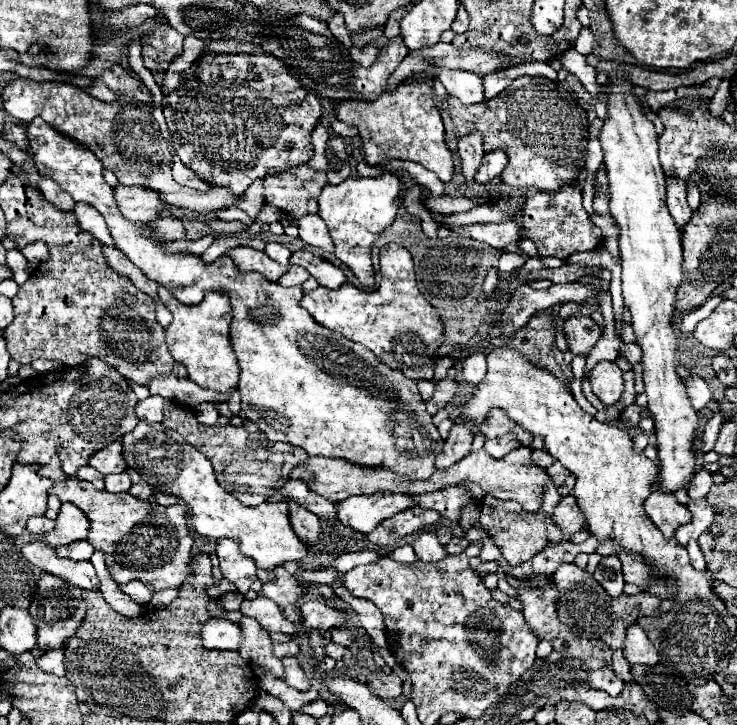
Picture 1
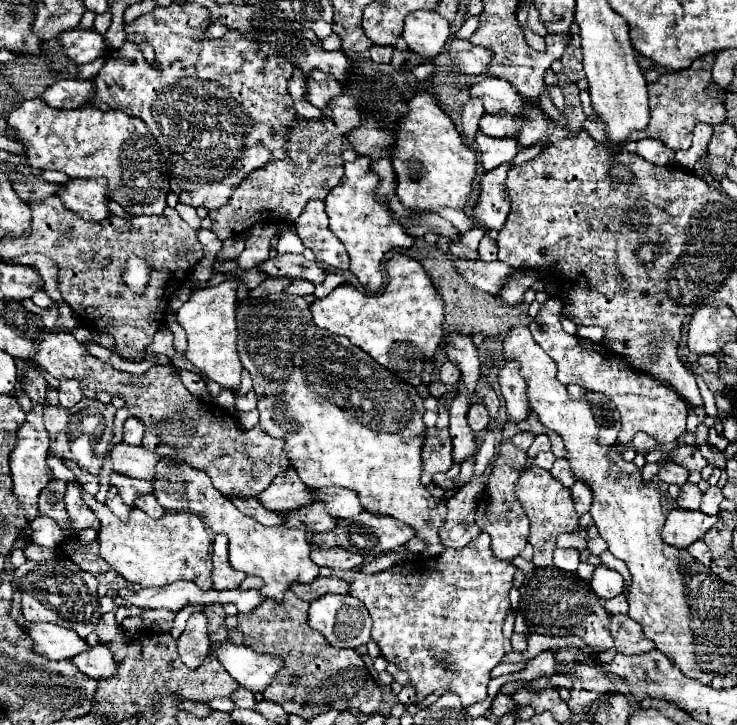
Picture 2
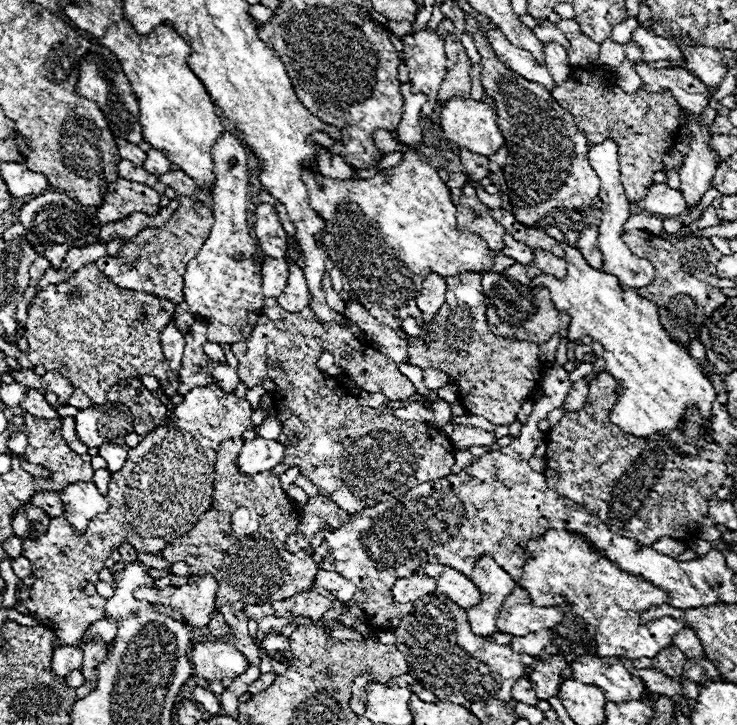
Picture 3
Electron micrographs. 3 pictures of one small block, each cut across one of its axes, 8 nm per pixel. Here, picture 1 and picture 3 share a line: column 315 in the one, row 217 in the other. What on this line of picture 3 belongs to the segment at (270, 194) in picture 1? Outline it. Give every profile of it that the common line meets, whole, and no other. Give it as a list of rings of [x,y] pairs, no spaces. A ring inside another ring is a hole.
[[[182,170],[168,172],[164,176],[159,176],[159,180],[166,186],[186,186],[186,196],[178,196],[180,198],[178,210],[170,216],[170,220],[164,226],[140,230],[128,244],[120,246],[120,252],[116,256],[104,256],[100,258],[100,262],[96,262],[96,266],[110,282],[114,282],[120,288],[138,292],[142,290],[160,296],[164,300],[170,300],[172,304],[180,304],[184,302],[182,278],[186,274],[186,266],[200,252],[202,244],[208,240],[214,216],[212,210],[194,196],[196,186]]]

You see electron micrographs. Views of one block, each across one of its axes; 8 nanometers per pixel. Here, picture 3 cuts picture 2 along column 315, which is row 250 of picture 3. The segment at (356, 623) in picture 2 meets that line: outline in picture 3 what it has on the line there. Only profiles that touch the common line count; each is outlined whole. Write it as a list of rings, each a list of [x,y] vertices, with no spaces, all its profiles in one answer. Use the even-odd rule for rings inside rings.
[[[602,140],[596,146],[590,146],[588,150],[588,162],[592,166],[592,170],[598,174],[600,178],[600,200],[602,200],[602,216],[600,216],[600,226],[598,226],[598,248],[604,256],[604,266],[602,270],[608,274],[616,274],[616,278],[620,278],[620,284],[626,288],[640,288],[640,286],[648,286],[654,280],[654,266],[648,260],[642,260],[638,256],[634,256],[628,246],[620,240],[620,234],[624,232],[624,222],[630,216],[630,202],[624,194],[622,182],[620,182],[620,168],[618,168],[618,146],[612,140]]]

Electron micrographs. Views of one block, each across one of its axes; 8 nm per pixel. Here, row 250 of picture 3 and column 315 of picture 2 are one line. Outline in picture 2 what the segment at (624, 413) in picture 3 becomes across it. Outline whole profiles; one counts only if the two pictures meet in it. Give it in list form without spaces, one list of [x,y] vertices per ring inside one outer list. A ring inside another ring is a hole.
[[[162,458],[156,472],[158,474],[156,474],[156,480],[152,484],[154,484],[154,496],[158,498],[162,508],[168,510],[168,512],[196,514],[196,516],[206,520],[210,530],[214,530],[216,534],[226,534],[228,540],[230,540],[230,566],[234,570],[240,570],[240,572],[248,574],[248,576],[260,576],[264,580],[264,586],[260,588],[262,598],[270,598],[270,600],[280,604],[284,592],[292,584],[310,584],[320,576],[320,568],[308,556],[308,542],[306,542],[306,530],[304,528],[292,530],[292,528],[286,528],[286,526],[262,526],[262,524],[258,524],[256,520],[248,518],[240,510],[236,510],[236,506],[212,486],[212,480],[204,472],[200,472],[196,468],[188,468],[188,464],[176,464],[174,460]]]

